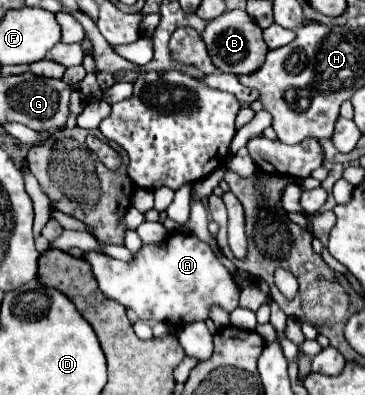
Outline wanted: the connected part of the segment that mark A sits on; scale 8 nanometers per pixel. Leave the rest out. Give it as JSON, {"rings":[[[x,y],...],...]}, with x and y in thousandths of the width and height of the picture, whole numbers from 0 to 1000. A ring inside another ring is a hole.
{"rings":[[[466,592],[449,618],[395,618],[356,663],[318,658],[285,638],[230,638],[274,734],[378,795],[384,810],[427,810],[466,825],[564,810],[586,775],[636,790],[652,775],[658,724],[641,694],[586,648],[570,618],[532,592]]]}

